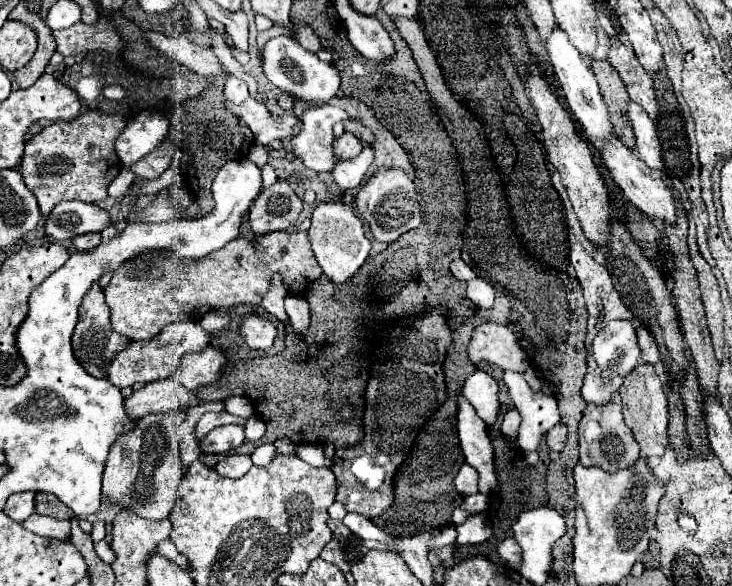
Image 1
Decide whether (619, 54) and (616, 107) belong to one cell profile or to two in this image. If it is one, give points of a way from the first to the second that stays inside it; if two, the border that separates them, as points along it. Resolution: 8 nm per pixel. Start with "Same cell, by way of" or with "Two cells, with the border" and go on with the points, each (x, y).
Two cells, with the border (607, 60), (620, 74), (626, 86), (629, 100)

